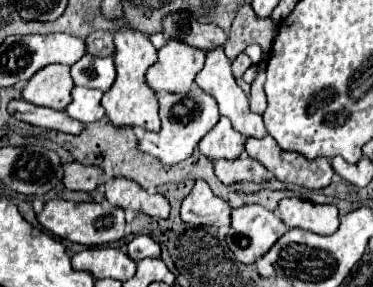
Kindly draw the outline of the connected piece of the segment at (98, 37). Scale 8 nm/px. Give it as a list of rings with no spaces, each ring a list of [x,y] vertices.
[[[110,30],[90,34],[86,38],[86,44],[88,44],[88,52],[94,56],[112,56],[114,54],[114,42],[112,42]]]

